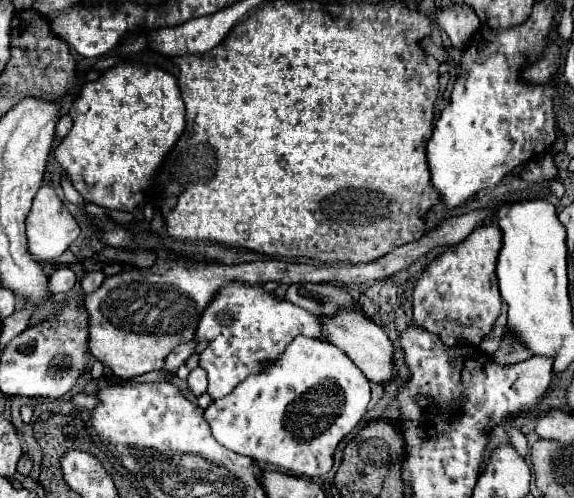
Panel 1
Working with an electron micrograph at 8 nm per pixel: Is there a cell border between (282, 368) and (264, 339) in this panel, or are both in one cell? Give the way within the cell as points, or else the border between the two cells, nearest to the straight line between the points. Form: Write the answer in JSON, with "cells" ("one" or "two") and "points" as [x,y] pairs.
{"cells":"two","points":[[254,375],[262,369],[262,362],[274,361],[285,350],[285,347],[288,346],[289,343],[293,342],[293,339],[295,339],[295,337]]}

